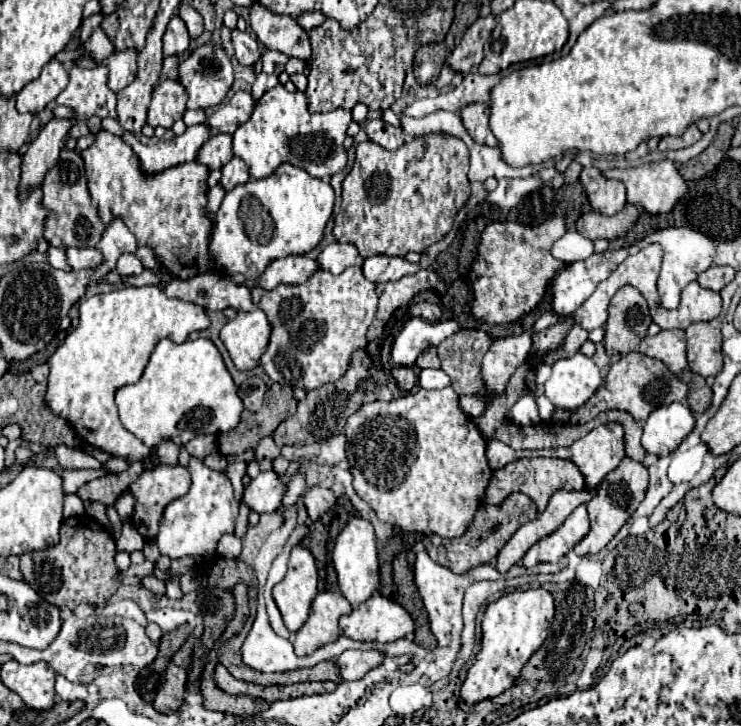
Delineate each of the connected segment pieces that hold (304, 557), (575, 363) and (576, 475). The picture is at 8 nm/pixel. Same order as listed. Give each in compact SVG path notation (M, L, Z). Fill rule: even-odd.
M303 545L293 547L289 571L281 583L273 587L275 603L289 631L297 631L309 617L311 603L317 595L315 557Z
M583 353L559 359L545 383L545 397L563 409L579 409L601 387L603 379L595 361Z
M535 457L535 459L517 459L497 471L493 471L493 477L489 481L487 493L485 493L485 503L489 505L501 505L507 495L521 491L525 495L529 495L535 503L539 513L545 511L549 497L559 491L559 489L567 489L567 491L581 491L585 487L585 479L579 471L579 467L573 461L567 459L547 459L547 457Z

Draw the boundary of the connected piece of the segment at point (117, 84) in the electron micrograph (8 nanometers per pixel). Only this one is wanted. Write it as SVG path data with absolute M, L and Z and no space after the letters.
M133 49L113 51L113 55L107 59L107 69L109 69L109 87L115 93L119 93L137 75L137 51Z

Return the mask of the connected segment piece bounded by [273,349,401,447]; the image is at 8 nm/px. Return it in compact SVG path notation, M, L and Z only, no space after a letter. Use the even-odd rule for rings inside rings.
M359 349L353 353L351 365L339 381L323 385L313 391L307 391L307 397L303 401L299 401L295 415L285 419L275 429L273 439L279 447L283 447L283 445L303 447L303 445L311 445L311 443L321 443L333 435L343 433L347 417L353 415L363 403L371 403L371 401L379 401L379 399L393 401L399 395L401 395L401 389L397 387L395 379L389 375L389 371L385 371L381 365L375 365L365 349Z

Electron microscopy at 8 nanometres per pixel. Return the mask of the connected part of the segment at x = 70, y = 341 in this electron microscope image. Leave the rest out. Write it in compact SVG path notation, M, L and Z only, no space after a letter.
M157 285L125 287L121 291L93 295L81 303L77 329L67 335L49 359L51 371L45 403L57 417L63 417L71 425L81 443L109 455L129 455L131 461L141 461L151 449L121 425L113 401L115 391L139 381L159 339L169 337L175 343L183 343L189 333L207 327L209 317L203 307L169 299Z

